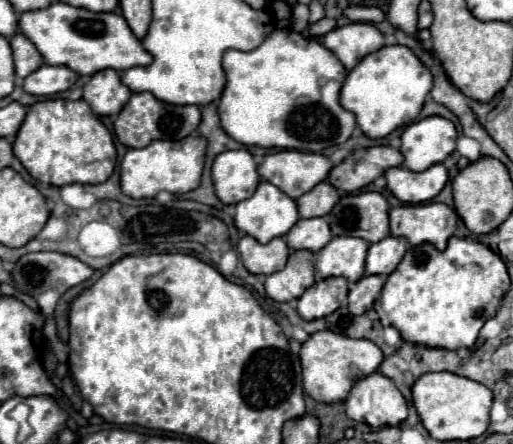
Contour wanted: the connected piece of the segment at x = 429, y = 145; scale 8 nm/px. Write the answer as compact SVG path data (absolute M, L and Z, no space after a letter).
M426 117L410 123L402 133L404 167L410 171L426 171L442 163L456 149L456 127L444 117Z

